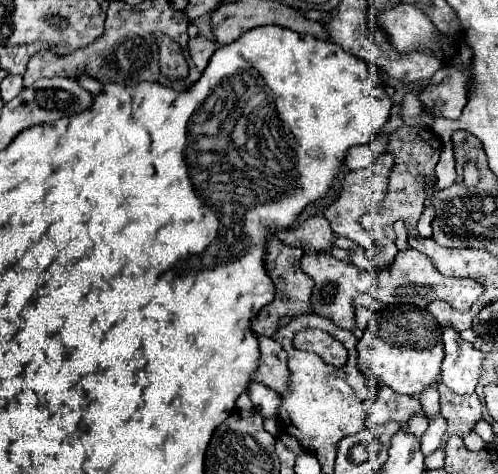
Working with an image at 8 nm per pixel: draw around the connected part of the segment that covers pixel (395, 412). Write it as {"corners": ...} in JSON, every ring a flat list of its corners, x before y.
{"corners":[[381,387,379,393,375,395,375,401,373,401,373,407,371,407,367,419,373,423,397,421,399,425,403,425,419,411,421,411,419,399,403,397,403,395,393,393,387,387]]}

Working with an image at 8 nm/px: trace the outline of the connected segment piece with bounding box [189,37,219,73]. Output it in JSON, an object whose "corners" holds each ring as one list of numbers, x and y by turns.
{"corners":[[195,37,195,39,189,39,189,55,195,63,195,67,203,73,203,69,207,67,207,61,209,57,213,55,213,51,217,49,219,45,215,41,207,41,203,37]]}

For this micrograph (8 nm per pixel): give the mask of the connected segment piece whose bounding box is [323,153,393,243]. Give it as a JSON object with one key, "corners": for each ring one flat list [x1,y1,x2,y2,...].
{"corners":[[383,153,383,155,379,155,375,159,375,163,371,167,361,169,361,171,349,171,343,177,339,197,331,205,327,205,323,209,323,215,331,223,331,229,333,229,335,235,341,235,341,237,347,237,347,239,351,239,355,243,361,243,361,237,363,237,365,229,361,227,359,219,361,219,361,215,369,207,375,207,375,203,379,201,379,197,385,197,385,193,387,193,387,179,389,179,391,167,393,167,393,157,387,155,387,153]]}

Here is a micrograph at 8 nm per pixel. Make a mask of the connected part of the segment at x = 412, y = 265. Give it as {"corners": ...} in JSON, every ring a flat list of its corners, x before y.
{"corners":[[409,247,405,251,399,251,399,255,395,257,395,263,383,271,379,271,377,275,377,283,375,287,357,297,355,299,355,307,367,307,373,309,375,301,383,303,383,305,395,305,395,303,409,303,415,307,427,307,433,299,443,299,445,303,449,303,451,307,455,307,457,311,469,311,471,305,477,301,477,297,481,295,481,287,477,281,473,279,455,279,455,277,445,277,441,275,435,265,431,263,431,259,423,253,419,253,417,249]]}

